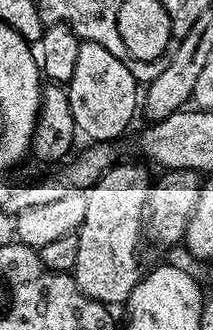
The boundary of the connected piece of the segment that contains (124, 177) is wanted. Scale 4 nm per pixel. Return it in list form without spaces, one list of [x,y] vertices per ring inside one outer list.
[[[126,162],[113,166],[96,181],[91,190],[87,191],[86,220],[76,234],[78,260],[74,277],[78,288],[86,296],[103,302],[109,308],[116,308],[119,302],[120,305],[127,303],[130,292],[139,284],[142,277],[140,258],[136,253],[140,250],[140,234],[142,238],[146,230],[150,181],[148,182],[148,174],[142,167],[135,166],[132,162]]]

